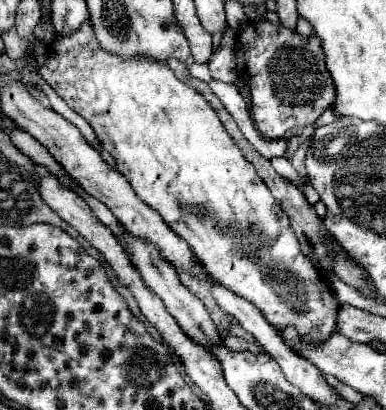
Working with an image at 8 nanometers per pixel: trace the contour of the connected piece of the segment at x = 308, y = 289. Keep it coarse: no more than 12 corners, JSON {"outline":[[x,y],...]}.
{"outline":[[91,24],[39,68],[217,284],[339,302],[211,104]]}

